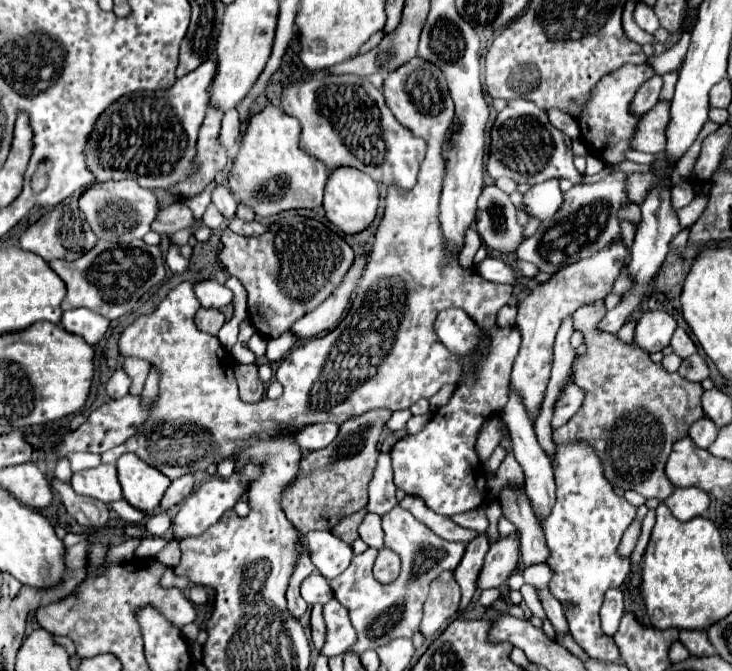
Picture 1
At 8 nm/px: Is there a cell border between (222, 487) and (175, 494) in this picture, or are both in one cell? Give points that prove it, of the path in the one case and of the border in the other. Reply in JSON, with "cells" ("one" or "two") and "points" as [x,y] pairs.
{"cells":"two","points":[[177,509],[194,492],[194,489],[196,489],[198,484]]}

